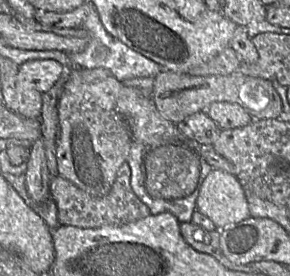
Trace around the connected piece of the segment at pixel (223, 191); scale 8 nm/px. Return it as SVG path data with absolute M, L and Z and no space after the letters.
M212 169L203 180L196 211L210 218L218 230L251 217L239 180L235 175L220 169Z

